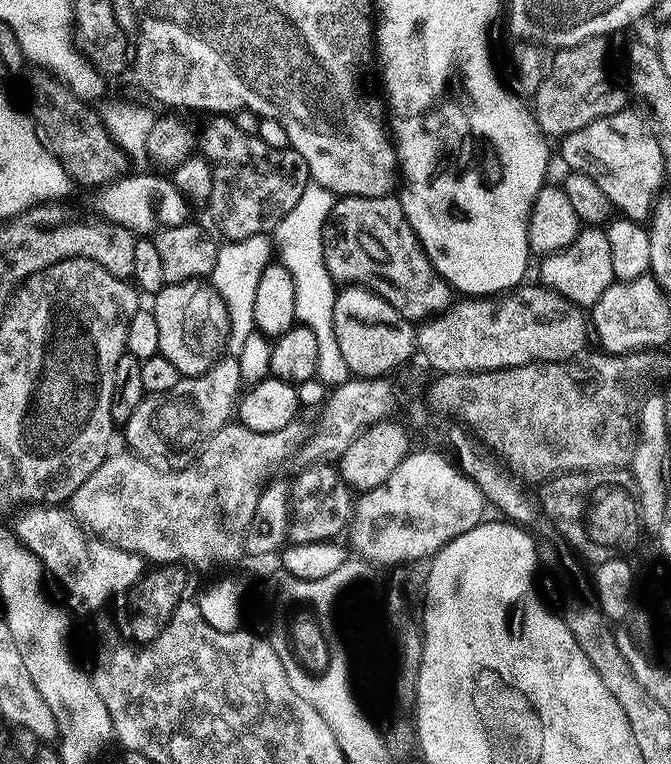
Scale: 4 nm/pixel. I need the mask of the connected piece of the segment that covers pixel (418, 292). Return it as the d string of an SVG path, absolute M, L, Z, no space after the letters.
M392 194L342 196L337 199L326 225L324 265L337 285L369 288L390 306L394 306L394 310L398 310L398 314L409 322L423 322L439 316L454 303L454 289L434 270L430 258L424 253L424 247L420 245L420 239L416 237L406 218L404 207Z

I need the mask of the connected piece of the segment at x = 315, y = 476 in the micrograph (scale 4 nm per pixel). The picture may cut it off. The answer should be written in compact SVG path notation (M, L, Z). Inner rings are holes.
M318 464L303 469L305 472L294 488L294 523L290 528L290 540L293 545L335 541L349 531L354 511L354 492L345 484L343 477L332 464Z

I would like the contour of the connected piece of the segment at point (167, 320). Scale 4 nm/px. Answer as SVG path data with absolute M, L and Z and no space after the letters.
M199 279L165 284L153 300L156 301L150 304L150 311L158 324L159 355L170 358L184 378L200 376L210 370L225 351L228 338L224 303L211 283Z

